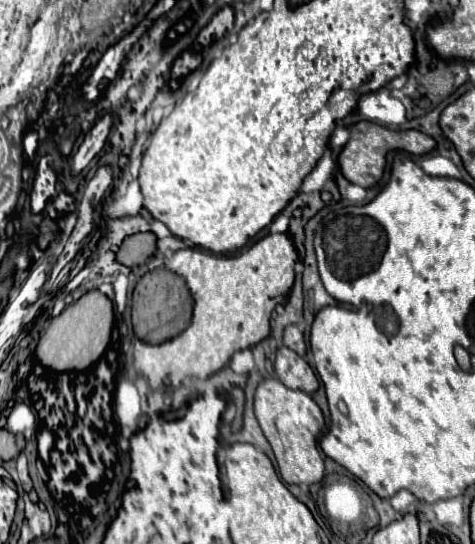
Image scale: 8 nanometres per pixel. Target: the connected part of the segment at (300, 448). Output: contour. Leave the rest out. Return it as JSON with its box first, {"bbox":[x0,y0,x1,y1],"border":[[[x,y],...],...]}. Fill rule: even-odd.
{"bbox":[254,378,324,484],"border":[[[266,378],[256,388],[254,414],[274,450],[280,476],[286,484],[316,484],[324,479],[324,460],[316,446],[316,436],[324,428],[324,416],[310,394],[290,390],[278,378]]]}

